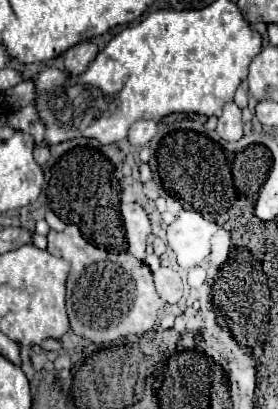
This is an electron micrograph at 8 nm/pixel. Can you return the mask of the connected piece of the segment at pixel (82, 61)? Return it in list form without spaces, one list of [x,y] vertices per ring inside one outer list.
[[[91,41],[73,45],[63,55],[63,59],[65,59],[65,71],[67,73],[75,73],[75,75],[85,73],[87,71],[87,65],[97,57],[97,51],[99,51],[97,45],[91,43]]]

